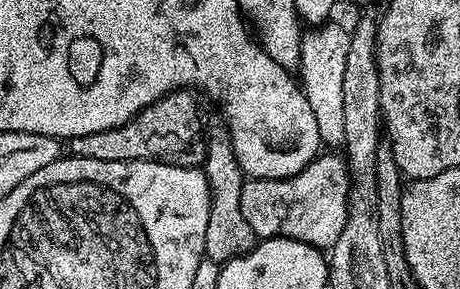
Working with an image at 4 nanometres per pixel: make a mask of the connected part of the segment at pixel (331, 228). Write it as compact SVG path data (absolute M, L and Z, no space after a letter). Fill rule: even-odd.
M320 153L304 170L288 178L253 178L244 181L241 188L241 212L245 212L245 220L249 220L256 239L301 240L324 252L330 251L331 246L337 244L337 236L341 236L341 228L345 228L347 219L347 205L351 195L351 173L347 170L346 161L335 154L338 153Z

